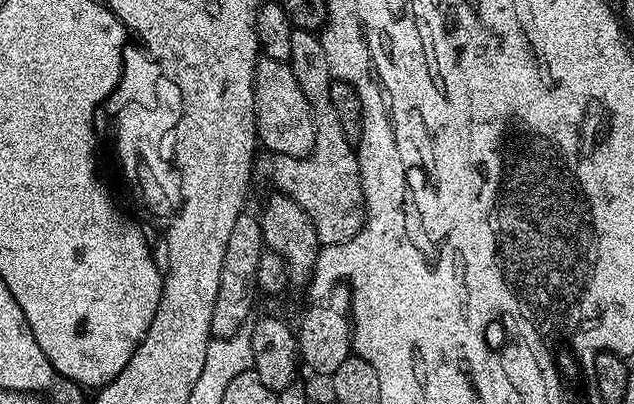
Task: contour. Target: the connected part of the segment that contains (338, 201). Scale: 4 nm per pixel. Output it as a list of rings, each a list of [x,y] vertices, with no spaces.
[[[295,29],[292,36],[290,67],[296,80],[310,102],[314,112],[314,149],[305,158],[293,158],[283,154],[273,155],[270,162],[270,178],[275,191],[287,194],[312,220],[316,236],[322,246],[335,246],[352,240],[360,232],[366,217],[366,204],[362,200],[362,173],[358,167],[355,147],[344,136],[336,108],[332,108],[328,68],[328,56],[324,56],[322,39],[309,30]]]

